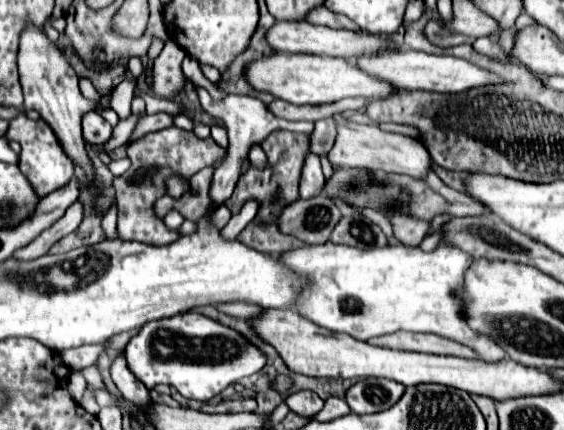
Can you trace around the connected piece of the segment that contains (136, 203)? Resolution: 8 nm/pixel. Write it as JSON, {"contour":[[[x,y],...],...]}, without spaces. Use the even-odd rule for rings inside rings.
{"contour":[[[164,128],[158,132],[150,132],[128,146],[128,158],[132,162],[130,170],[124,176],[116,178],[116,202],[118,202],[118,236],[122,240],[136,240],[144,244],[170,244],[180,238],[176,230],[168,230],[164,220],[154,214],[154,204],[158,198],[166,194],[166,178],[172,174],[194,176],[204,166],[222,160],[224,150],[216,144],[212,137],[202,140],[194,136],[194,132],[180,128]]]}

